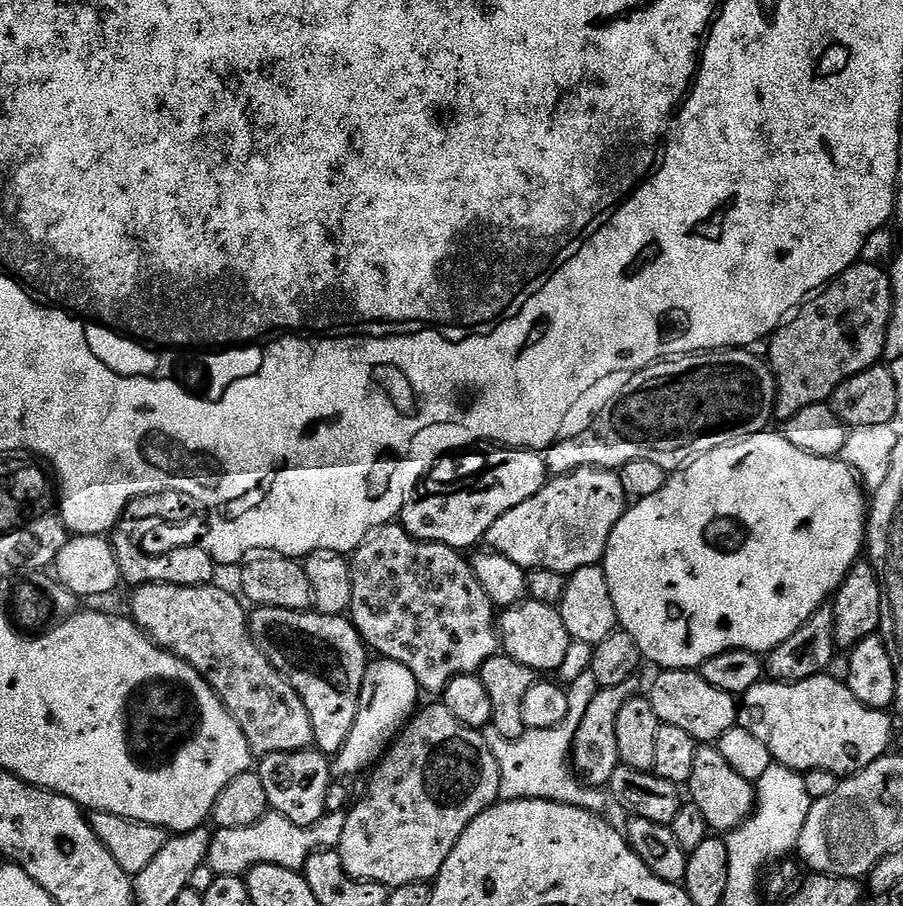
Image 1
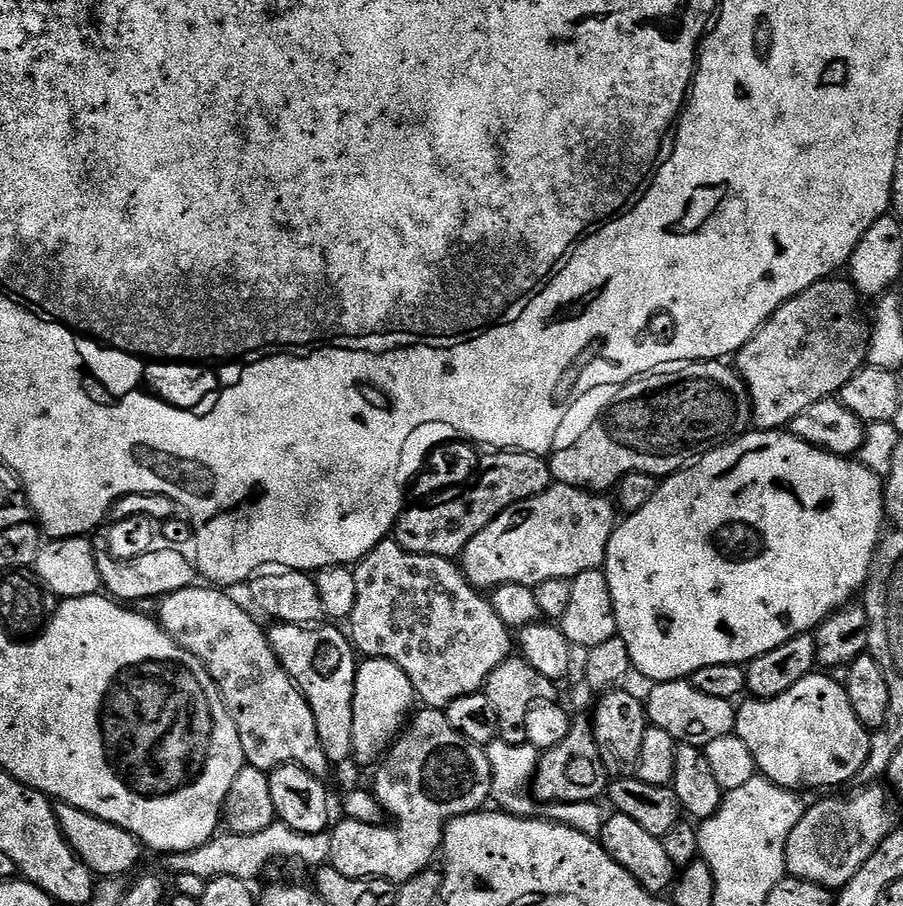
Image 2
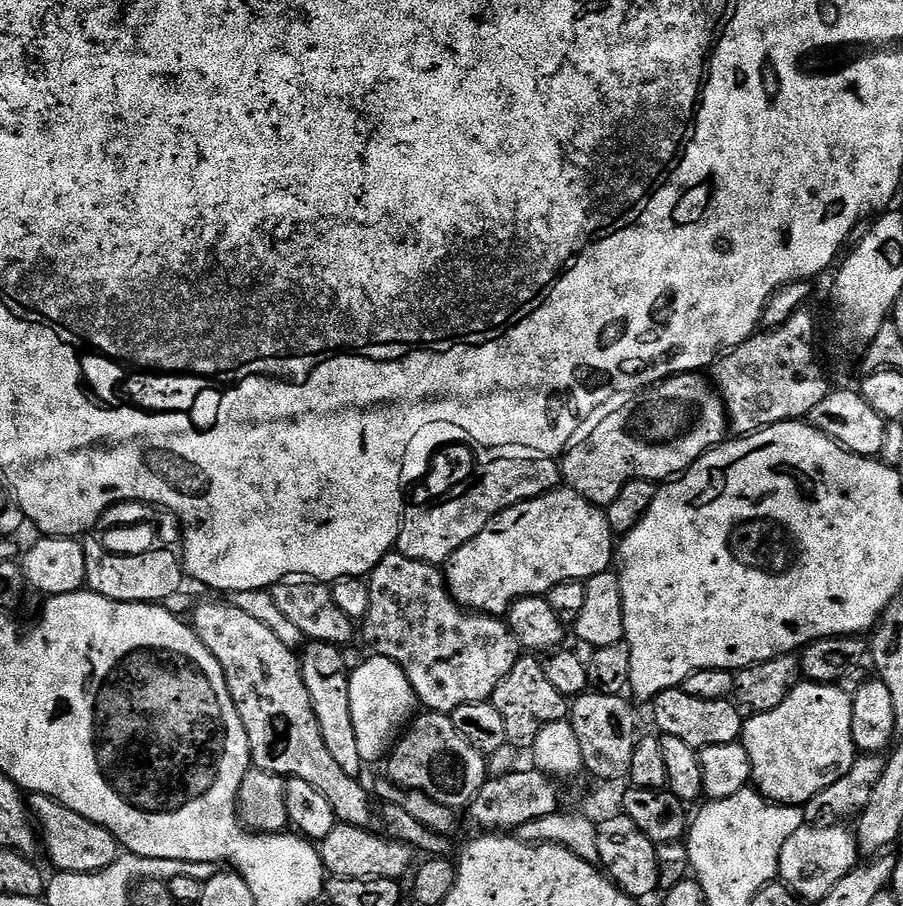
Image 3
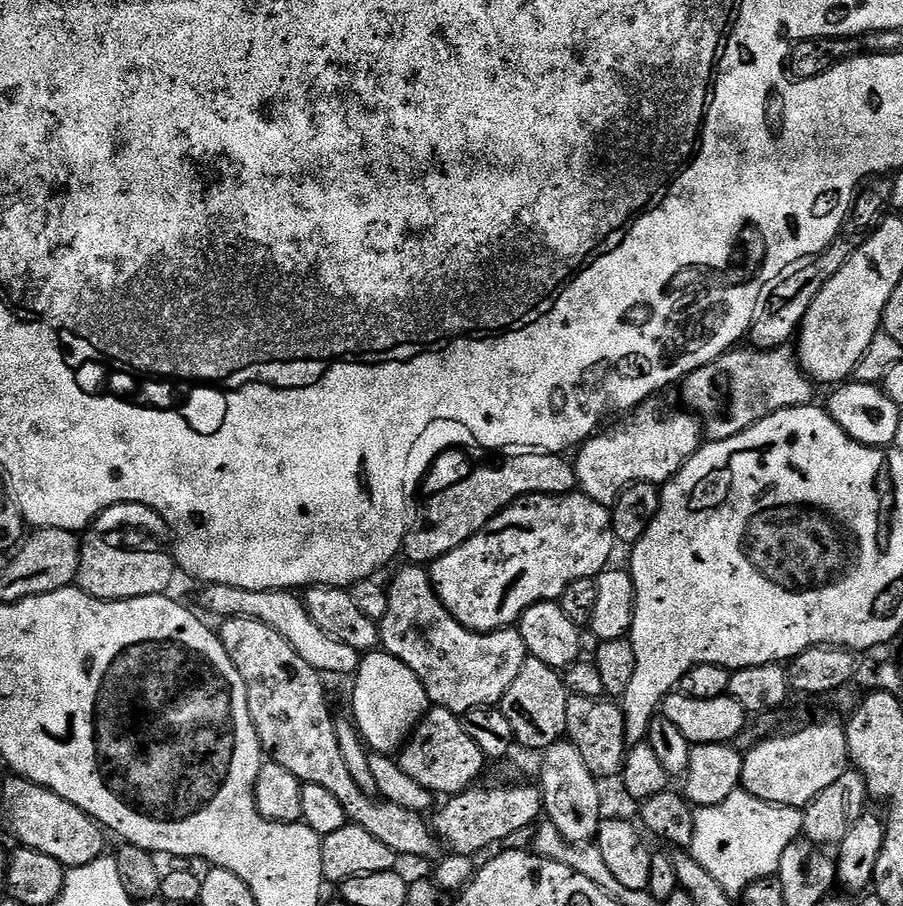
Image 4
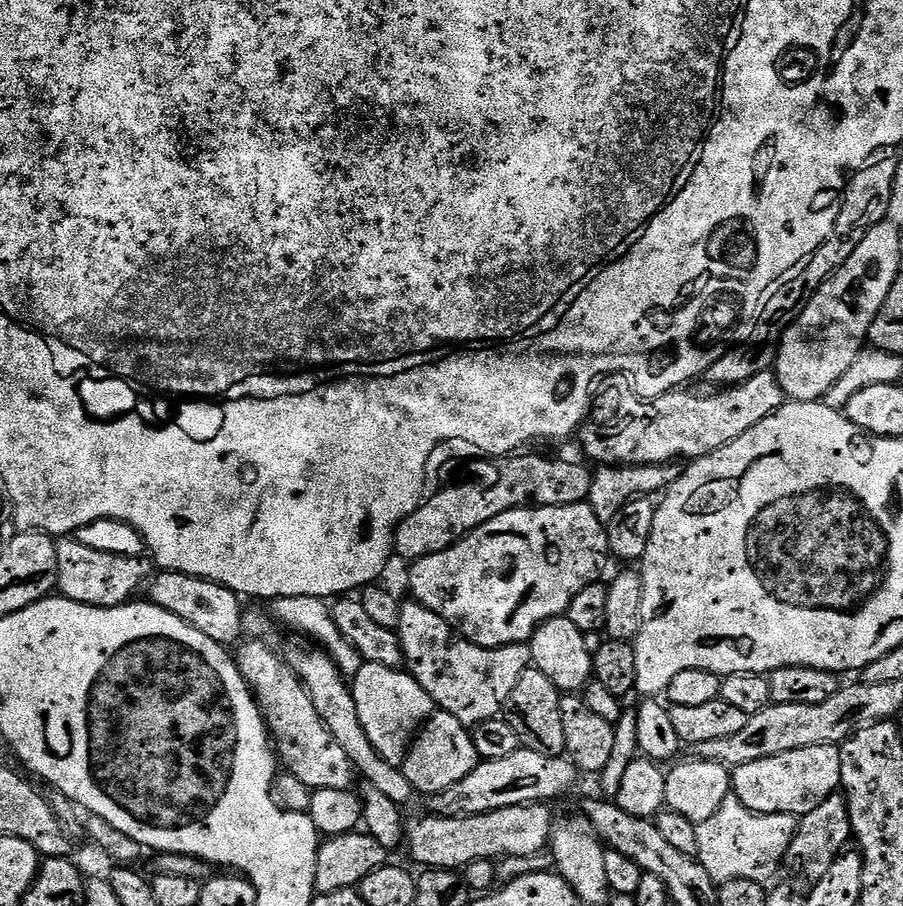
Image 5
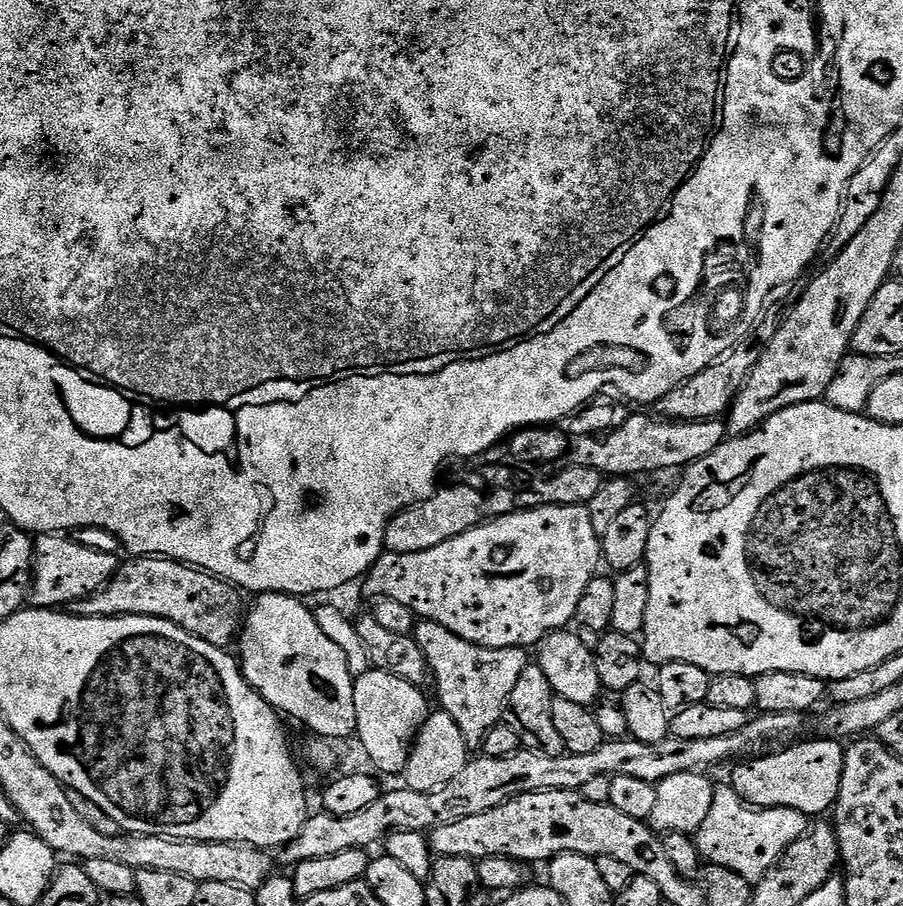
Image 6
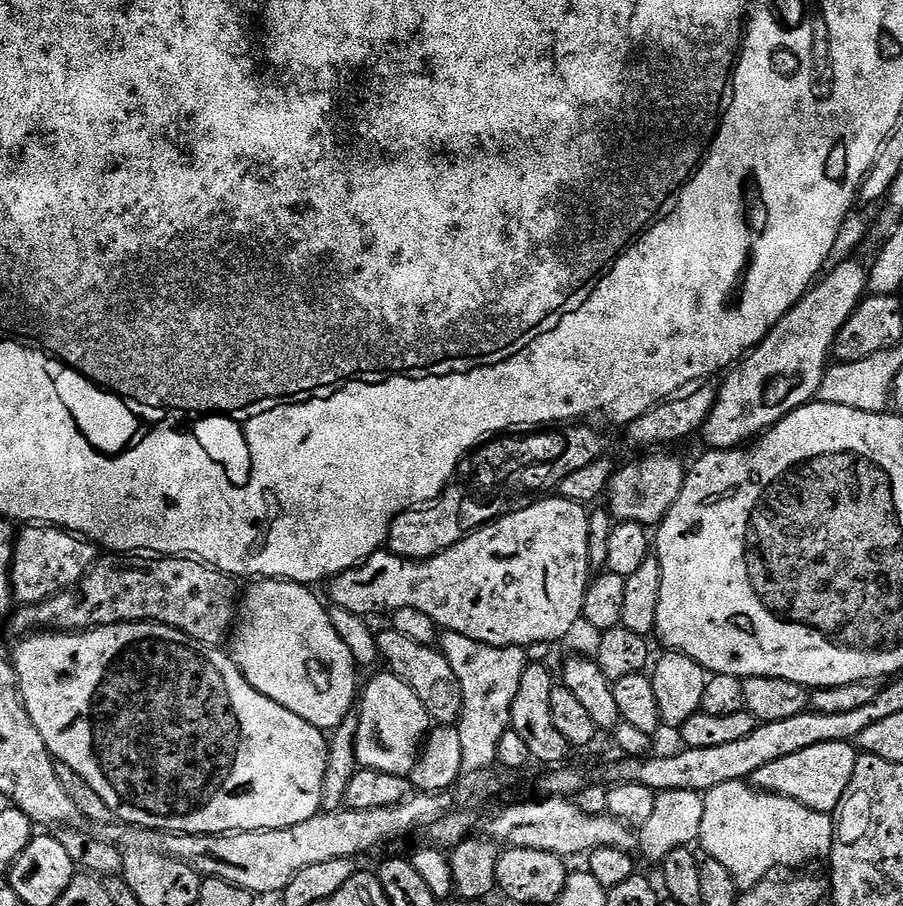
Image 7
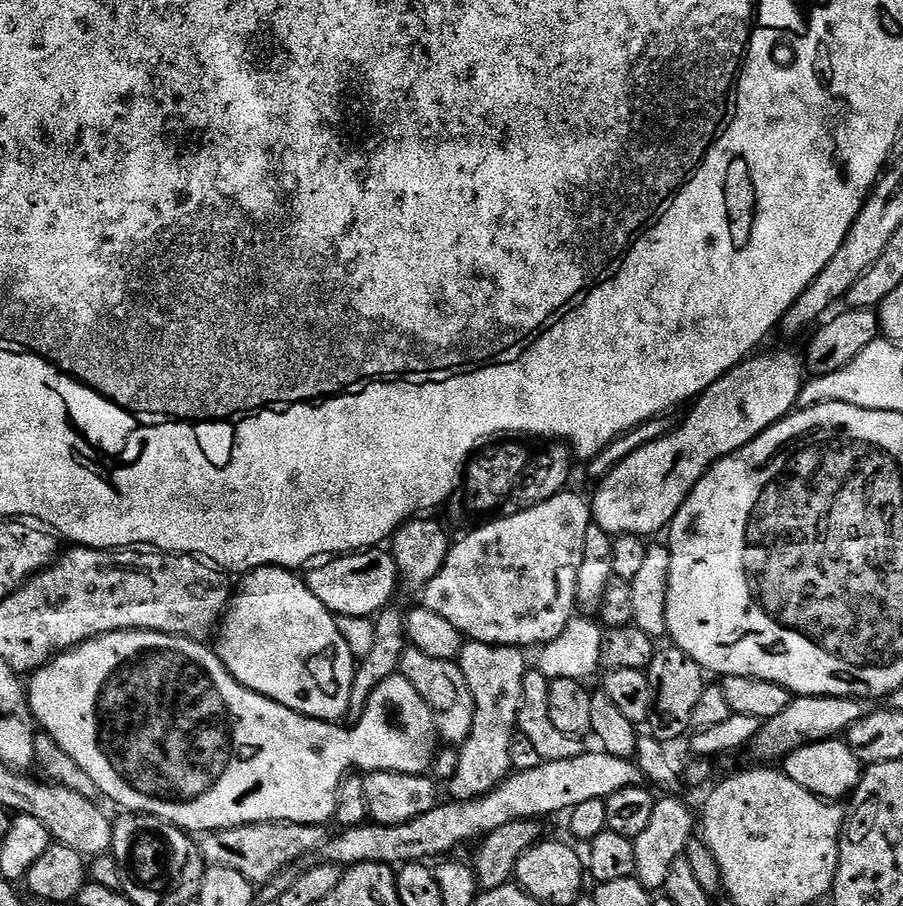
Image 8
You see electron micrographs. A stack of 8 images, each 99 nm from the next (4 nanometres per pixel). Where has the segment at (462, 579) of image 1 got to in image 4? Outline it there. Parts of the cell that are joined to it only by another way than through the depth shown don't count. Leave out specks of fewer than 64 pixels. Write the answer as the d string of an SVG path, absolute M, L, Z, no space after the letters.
M404 566L404 569L387 585L388 601L386 614L380 619L380 643L383 651L396 656L414 674L418 674L418 682L426 690L429 701L435 707L453 712L455 716L463 716L465 712L475 708L491 708L499 705L501 698L510 690L514 678L518 678L518 670L528 661L528 647L522 634L515 628L501 628L498 632L472 632L462 626L442 606L436 591L432 589L431 575L420 566Z

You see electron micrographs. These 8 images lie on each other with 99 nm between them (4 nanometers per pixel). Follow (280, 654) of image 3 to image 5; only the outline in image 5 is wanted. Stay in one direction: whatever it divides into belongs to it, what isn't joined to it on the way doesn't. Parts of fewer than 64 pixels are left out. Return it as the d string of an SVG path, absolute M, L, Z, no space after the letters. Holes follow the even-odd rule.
M247 640L235 649L234 659L242 678L248 683L257 707L260 708L260 715L264 717L279 763L288 767L285 768L287 775L298 778L298 782L305 784L309 790L348 788L350 765L346 750L338 746L334 734L330 734L318 710L314 710L314 702L296 669L287 659L283 660L270 645L263 644L260 640ZM547 803L519 804L481 816L437 816L427 814L409 823L406 848L421 869L446 868L462 870L475 860L495 861L496 856L532 856L545 851L554 827L554 815Z

